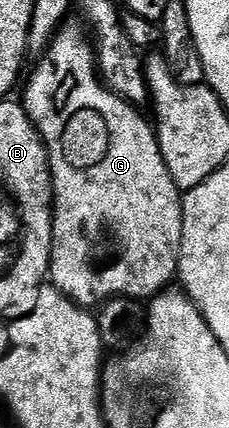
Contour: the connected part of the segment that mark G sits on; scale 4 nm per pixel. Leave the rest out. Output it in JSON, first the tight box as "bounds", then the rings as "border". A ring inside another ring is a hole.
{"bounds":[23,22,183,306],"border":[[[66,22],[58,28],[57,32],[53,35],[53,41],[49,43],[49,47],[45,49],[44,52],[40,53],[39,59],[41,60],[37,64],[37,69],[29,76],[29,85],[25,88],[25,98],[23,98],[23,105],[25,107],[27,115],[30,116],[31,122],[37,127],[39,134],[42,136],[43,142],[46,144],[46,150],[49,151],[50,158],[50,170],[54,178],[54,208],[53,208],[53,218],[54,218],[54,244],[53,253],[51,254],[50,260],[50,270],[49,275],[51,277],[52,287],[57,288],[64,295],[73,300],[76,304],[82,306],[93,306],[89,304],[97,304],[96,306],[104,305],[106,300],[114,300],[116,296],[127,296],[130,300],[136,300],[138,302],[148,301],[150,298],[157,295],[158,292],[166,291],[170,287],[169,284],[178,279],[179,273],[177,267],[179,266],[179,258],[181,257],[181,239],[183,238],[183,218],[181,217],[181,197],[182,193],[179,191],[177,183],[171,178],[171,174],[167,170],[167,162],[163,162],[163,154],[161,153],[161,147],[157,141],[157,133],[155,131],[154,125],[149,124],[140,116],[138,109],[134,105],[130,104],[128,100],[125,100],[121,96],[116,96],[113,93],[112,88],[105,87],[100,75],[99,69],[97,67],[97,57],[95,55],[94,45],[91,43],[91,36],[84,27],[80,28],[77,24],[72,24],[72,22]]]}

